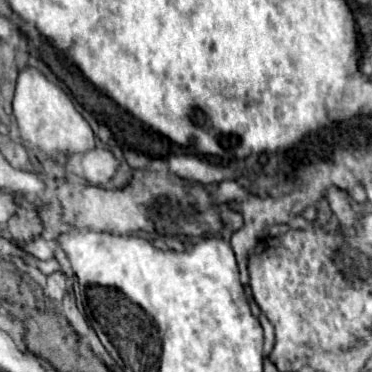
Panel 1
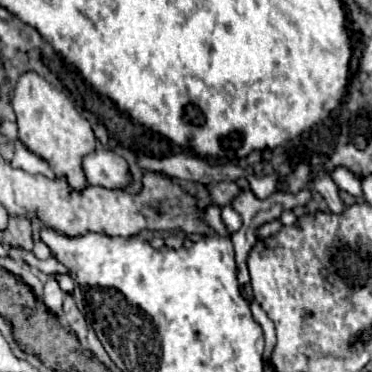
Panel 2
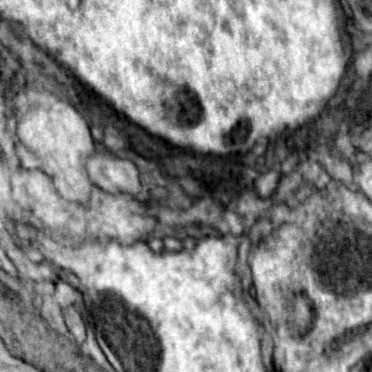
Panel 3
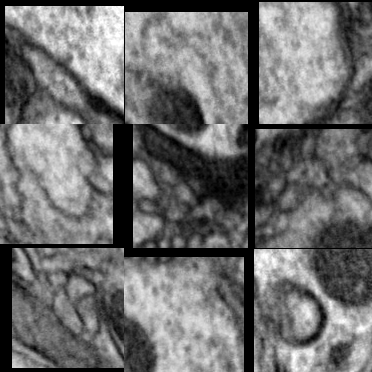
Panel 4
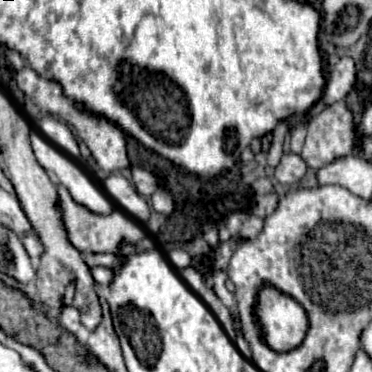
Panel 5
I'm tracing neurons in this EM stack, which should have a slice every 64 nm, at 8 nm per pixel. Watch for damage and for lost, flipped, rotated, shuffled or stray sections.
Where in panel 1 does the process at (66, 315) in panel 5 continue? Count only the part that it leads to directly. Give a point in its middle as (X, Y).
(57, 282)

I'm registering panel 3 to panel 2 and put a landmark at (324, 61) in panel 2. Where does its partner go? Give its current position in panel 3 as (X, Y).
(325, 61)

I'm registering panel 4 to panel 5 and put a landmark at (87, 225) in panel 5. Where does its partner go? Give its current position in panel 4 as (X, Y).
(64, 232)

